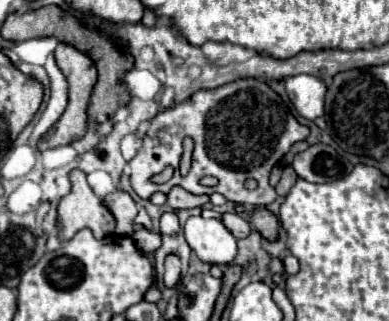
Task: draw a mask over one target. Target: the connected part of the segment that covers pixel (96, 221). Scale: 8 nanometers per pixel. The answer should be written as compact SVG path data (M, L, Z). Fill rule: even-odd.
M81 169L71 171L71 183L73 189L69 195L65 195L59 203L59 223L61 223L61 231L59 231L59 239L61 241L69 241L77 231L81 229L91 229L95 239L103 239L107 235L111 235L115 231L115 217L111 215L111 211L107 211L107 207L103 207L103 201L93 193L93 189L87 183L87 175Z

